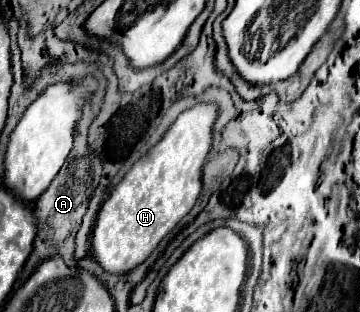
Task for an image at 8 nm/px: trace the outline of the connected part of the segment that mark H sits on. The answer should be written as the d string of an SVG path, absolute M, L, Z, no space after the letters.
M196 104L184 110L164 138L152 146L114 186L98 210L92 230L92 256L110 274L126 274L140 266L160 240L192 210L202 188L202 166L212 146L216 106Z

